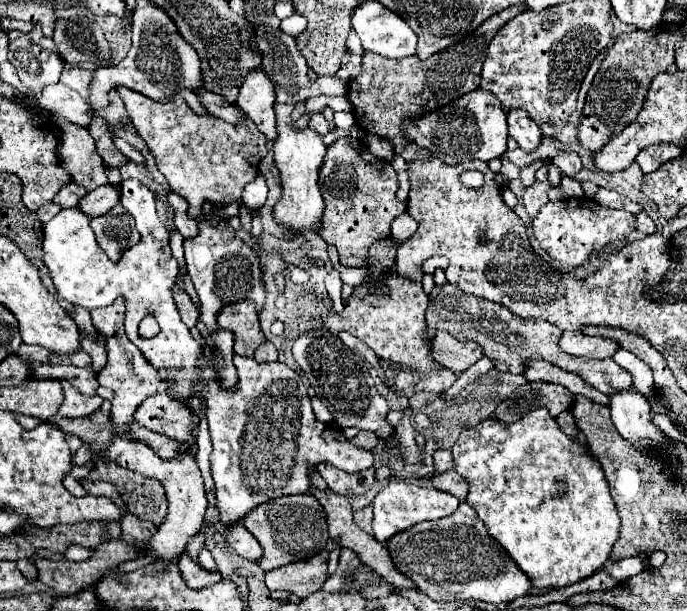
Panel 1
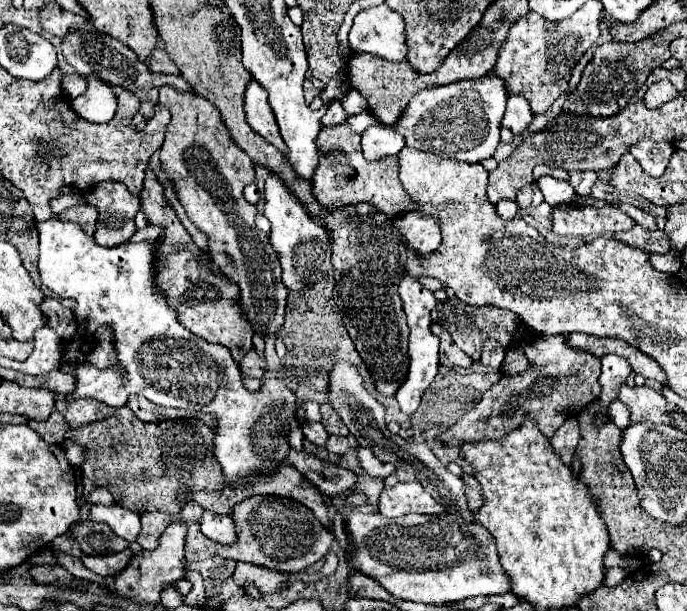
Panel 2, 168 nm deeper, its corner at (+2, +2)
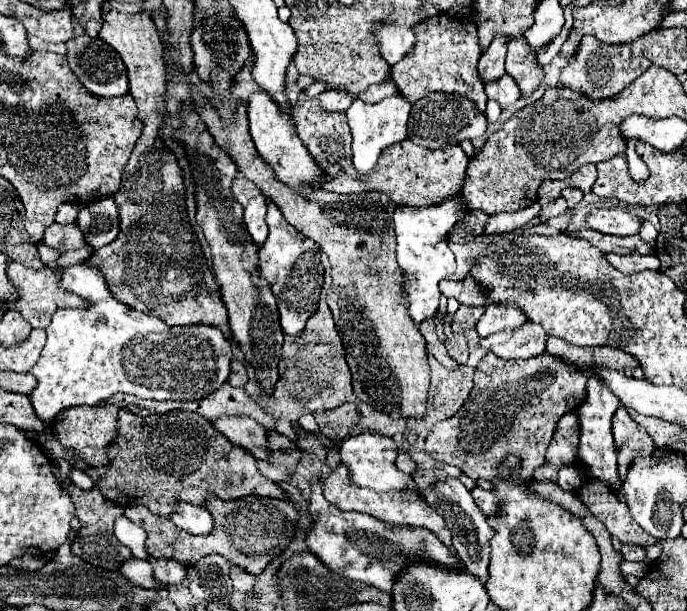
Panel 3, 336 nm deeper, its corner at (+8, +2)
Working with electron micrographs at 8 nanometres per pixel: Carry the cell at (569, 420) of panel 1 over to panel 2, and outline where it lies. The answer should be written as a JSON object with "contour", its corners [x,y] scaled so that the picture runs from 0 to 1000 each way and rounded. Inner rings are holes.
{"contour":[[[828,684],[811,707],[808,707],[808,717],[802,720],[802,730],[808,736],[808,743],[817,750],[817,756],[822,763],[831,766],[834,759],[834,740],[837,740],[837,730],[843,723],[843,691],[840,684]]]}

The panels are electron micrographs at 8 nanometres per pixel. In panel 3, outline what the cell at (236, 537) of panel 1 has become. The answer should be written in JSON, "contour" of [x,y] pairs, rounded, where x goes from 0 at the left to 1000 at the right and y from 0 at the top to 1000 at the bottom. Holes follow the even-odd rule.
{"contour":[[[269,822],[258,828],[258,838],[249,845],[249,854],[284,877],[298,877],[310,867],[310,845],[304,841],[304,835]]]}

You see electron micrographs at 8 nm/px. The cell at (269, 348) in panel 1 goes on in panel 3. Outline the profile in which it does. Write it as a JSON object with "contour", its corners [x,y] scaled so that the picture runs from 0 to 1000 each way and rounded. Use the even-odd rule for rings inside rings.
{"contour":[[[339,592],[336,596],[336,615],[333,615],[333,628],[336,632],[357,632],[362,625],[362,615],[360,615],[360,606],[351,592]]]}

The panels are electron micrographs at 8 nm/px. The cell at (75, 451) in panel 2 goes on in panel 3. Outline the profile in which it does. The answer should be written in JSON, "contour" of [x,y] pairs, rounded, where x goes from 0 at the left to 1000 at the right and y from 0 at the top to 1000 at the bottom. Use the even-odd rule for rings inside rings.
{"contour":[[[150,661],[150,664],[106,664],[100,671],[89,671],[83,684],[77,684],[77,707],[83,710],[83,720],[89,730],[98,736],[112,740],[112,746],[130,759],[130,763],[147,763],[156,759],[156,743],[153,730],[164,720],[167,714],[167,694],[170,694],[170,674],[173,668],[164,661]]]}

